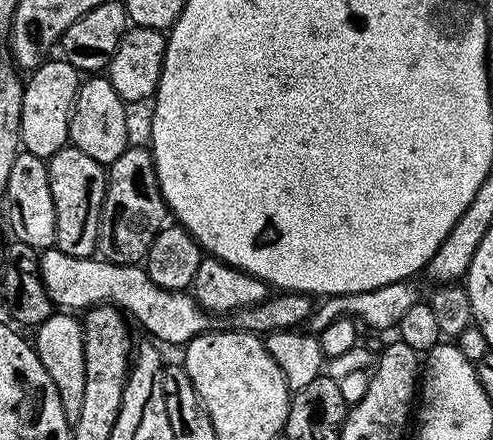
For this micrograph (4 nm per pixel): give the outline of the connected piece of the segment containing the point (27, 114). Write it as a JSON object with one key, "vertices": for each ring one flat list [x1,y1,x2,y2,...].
{"vertices":[[61,57,48,58,26,76,21,97,22,150,48,160,53,157,53,153,68,146,71,110,80,82,81,72]]}

